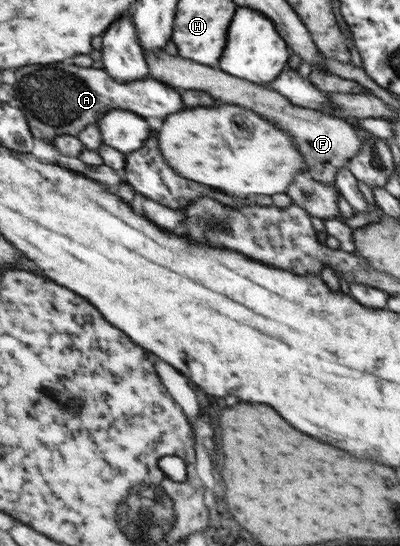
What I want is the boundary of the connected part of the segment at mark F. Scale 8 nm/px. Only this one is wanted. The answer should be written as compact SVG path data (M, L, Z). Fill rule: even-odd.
M160 52L158 55L147 54L147 62L150 63L150 74L152 79L157 79L163 83L169 83L173 87L183 87L183 89L201 89L211 93L213 97L221 99L223 103L237 103L243 107L251 107L251 111L259 113L263 118L275 121L275 126L283 128L293 136L293 142L297 144L299 154L305 160L305 173L315 181L334 185L335 175L347 159L358 154L362 141L357 138L355 127L345 122L341 117L325 115L313 109L297 107L287 98L279 95L275 90L265 88L255 83L247 83L243 79L237 79L233 75L227 75L221 69L205 67L201 63L195 63L191 59L183 57L173 57L169 53Z

